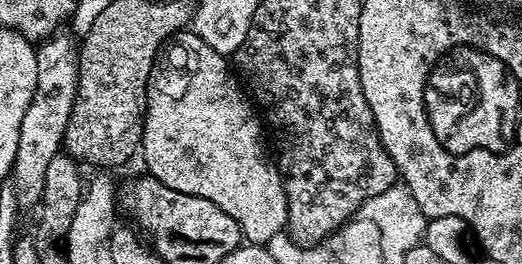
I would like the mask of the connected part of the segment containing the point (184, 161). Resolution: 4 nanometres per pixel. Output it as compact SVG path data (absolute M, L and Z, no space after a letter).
M192 32L178 33L162 49L154 61L147 84L145 127L141 133L139 158L149 169L146 170L148 177L167 184L167 188L175 188L175 192L203 196L203 200L211 200L211 204L223 208L223 212L239 224L246 243L268 244L287 226L285 180L280 169L274 163L272 166L265 155L265 142L261 139L263 122L254 103L247 97L231 66L229 71L225 62L228 62L226 55L215 52L215 48Z

